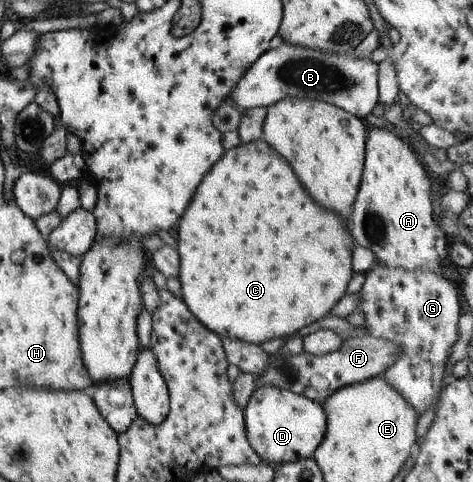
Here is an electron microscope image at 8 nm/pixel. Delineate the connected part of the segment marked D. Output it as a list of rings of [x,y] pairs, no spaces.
[[[256,385],[244,405],[243,421],[252,450],[273,466],[312,457],[326,426],[323,408],[317,402],[272,385]]]

